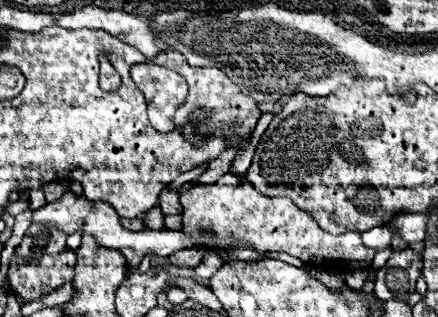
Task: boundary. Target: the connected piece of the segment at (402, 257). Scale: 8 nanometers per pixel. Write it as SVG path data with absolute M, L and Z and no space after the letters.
M412 249L394 251L388 263L376 271L376 287L374 295L382 301L398 299L408 301L414 293L416 279L422 273L422 257L416 255Z

